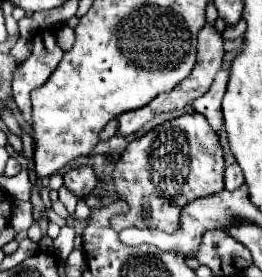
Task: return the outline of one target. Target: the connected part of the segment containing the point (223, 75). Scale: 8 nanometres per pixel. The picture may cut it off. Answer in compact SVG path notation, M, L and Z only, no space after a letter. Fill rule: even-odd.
M219 69L211 89L201 95L199 99L195 99L191 103L191 107L199 113L203 113L211 125L211 129L217 133L217 137L221 135L223 131L223 113L221 113L221 99L225 95L225 89L227 89L227 83L229 83L229 69Z

